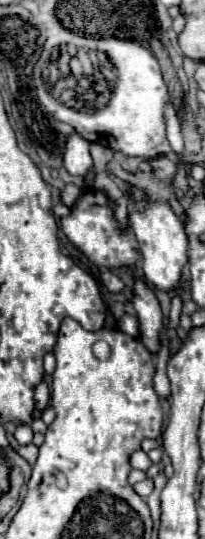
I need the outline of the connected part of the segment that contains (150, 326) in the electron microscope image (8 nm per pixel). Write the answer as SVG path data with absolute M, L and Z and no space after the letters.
M135 283L133 307L139 321L139 339L151 355L157 355L161 349L161 331L163 331L163 313L155 293L143 283Z

